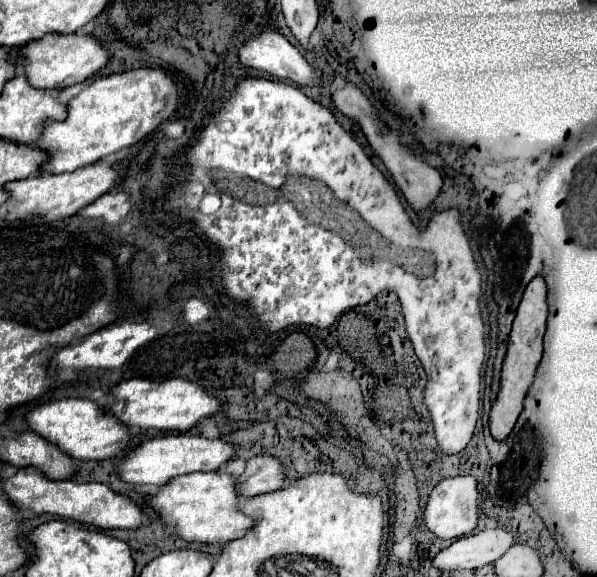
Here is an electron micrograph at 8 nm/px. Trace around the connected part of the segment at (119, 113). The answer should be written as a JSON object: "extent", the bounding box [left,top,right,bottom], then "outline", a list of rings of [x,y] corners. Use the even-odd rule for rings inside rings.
{"extent":[34,69,180,173],"outline":[[[134,69],[98,77],[66,103],[66,119],[46,121],[42,127],[42,139],[34,143],[46,153],[40,173],[74,171],[130,147],[168,119],[178,105],[180,93],[162,69]]]}

